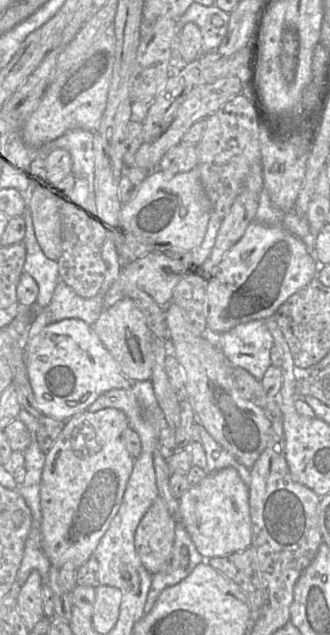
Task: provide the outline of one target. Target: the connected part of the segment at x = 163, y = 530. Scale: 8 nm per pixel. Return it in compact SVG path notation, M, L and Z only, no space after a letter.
M158 496L149 507L134 535L135 550L152 575L167 570L175 540L176 520Z

